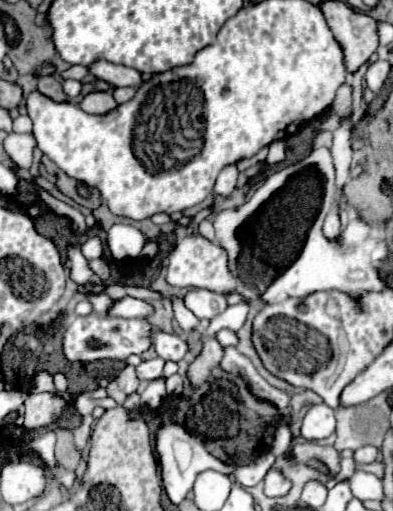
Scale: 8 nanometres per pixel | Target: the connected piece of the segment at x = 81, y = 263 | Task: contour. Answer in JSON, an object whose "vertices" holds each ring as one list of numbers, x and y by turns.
{"vertices":[[77,246,69,248,69,260,71,260,71,280,75,284,85,284,91,280,93,270,89,268,89,260,81,254]]}

